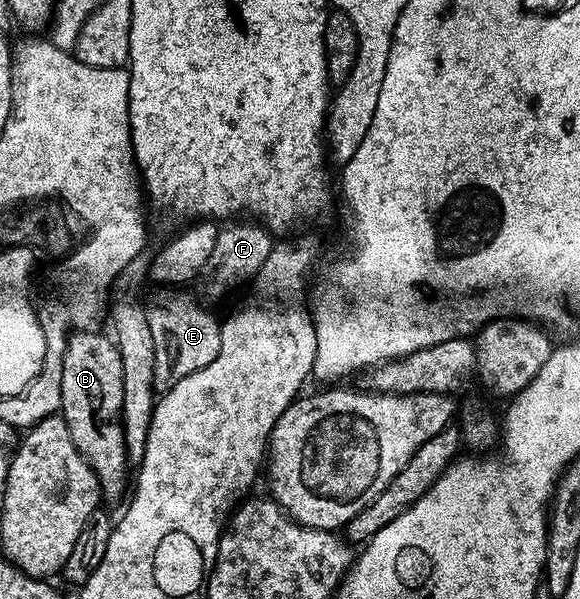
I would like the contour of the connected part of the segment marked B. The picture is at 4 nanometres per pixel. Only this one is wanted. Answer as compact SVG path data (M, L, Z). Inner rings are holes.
M76 329L68 336L66 357L62 361L59 414L69 427L78 453L88 460L97 475L101 496L105 500L123 500L130 487L130 464L122 421L122 357L119 346L109 336L108 340L98 332L96 329Z

